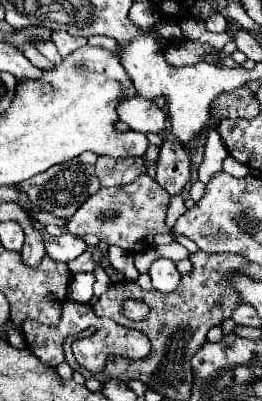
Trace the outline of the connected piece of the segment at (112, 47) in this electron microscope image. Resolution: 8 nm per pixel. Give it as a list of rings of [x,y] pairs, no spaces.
[[[90,37],[88,38],[88,44],[91,46],[104,47],[108,51],[114,51],[114,53],[120,53],[120,43],[112,37]]]

